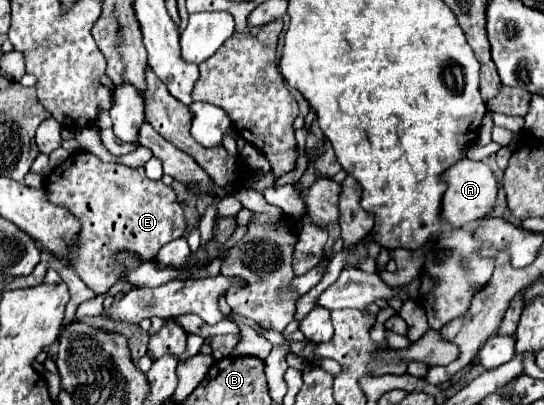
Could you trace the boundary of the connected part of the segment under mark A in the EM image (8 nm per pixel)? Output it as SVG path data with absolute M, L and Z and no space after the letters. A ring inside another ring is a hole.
M465 157L459 163L455 163L451 169L447 169L443 179L449 183L449 187L443 197L441 215L455 227L477 223L479 219L487 217L497 203L497 179L495 173L483 161L471 161Z

